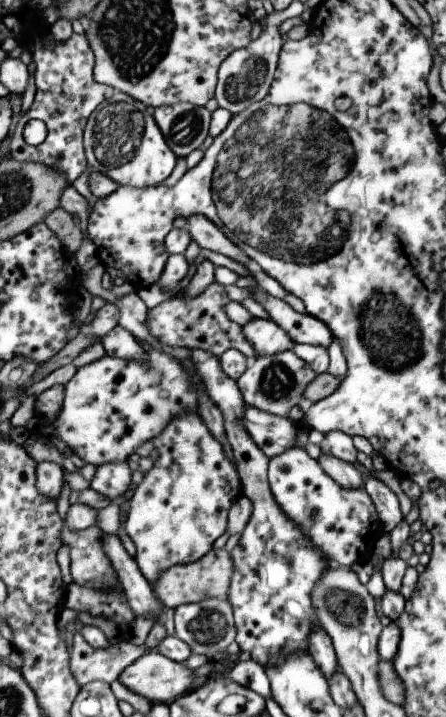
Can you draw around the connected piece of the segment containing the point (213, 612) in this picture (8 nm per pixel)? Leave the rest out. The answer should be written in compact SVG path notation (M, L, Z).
M205 598L201 602L177 606L174 608L173 626L175 636L190 648L191 653L208 656L216 661L235 638L231 606L219 598Z

